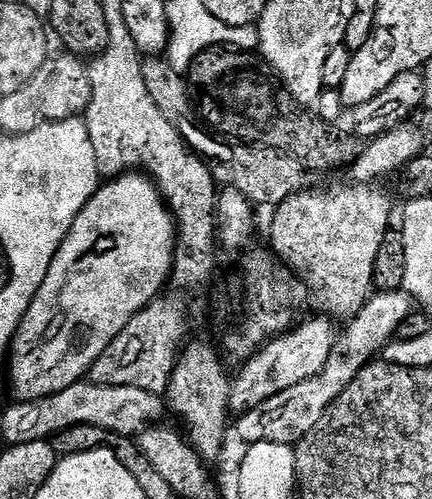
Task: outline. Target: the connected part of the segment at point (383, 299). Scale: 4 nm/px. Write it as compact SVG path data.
M378 291L371 294L360 313L343 326L346 327L343 331L341 328L340 336L334 342L334 349L319 375L308 381L300 381L300 385L292 385L292 389L284 389L284 393L276 393L276 397L237 416L238 435L243 439L243 444L296 445L308 433L312 433L312 429L316 429L316 421L324 417L324 413L337 401L340 393L344 393L344 389L352 385L355 377L375 360L377 355L374 354L385 350L386 344L395 338L399 325L411 314L412 300L405 291Z

